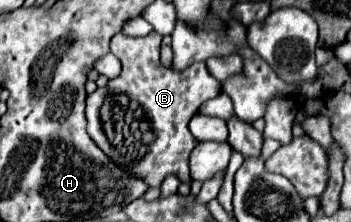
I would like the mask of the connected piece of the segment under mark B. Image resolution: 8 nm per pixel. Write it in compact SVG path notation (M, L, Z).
M155 31L145 37L117 33L111 39L111 53L121 59L123 71L107 83L107 93L121 93L125 105L105 121L105 87L87 95L89 137L111 161L121 165L131 177L145 181L149 187L159 187L169 175L175 175L181 183L191 183L187 161L199 141L189 131L189 121L203 101L221 93L221 83L209 75L205 63L193 63L183 73L171 71L159 61L159 47L161 35Z

